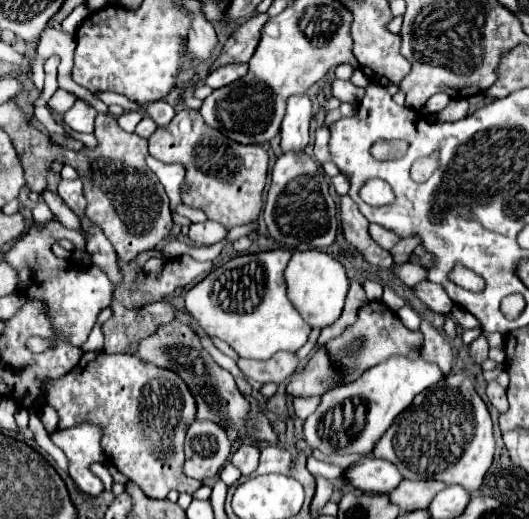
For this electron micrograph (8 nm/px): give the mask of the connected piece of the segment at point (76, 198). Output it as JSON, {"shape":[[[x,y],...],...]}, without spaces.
{"shape":[[[62,179],[60,181],[60,197],[62,201],[80,217],[84,219],[84,209],[86,209],[86,199],[82,195],[82,181],[80,179],[72,179],[72,181],[66,181]]]}

